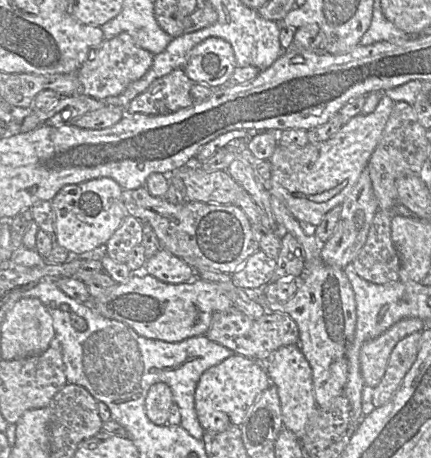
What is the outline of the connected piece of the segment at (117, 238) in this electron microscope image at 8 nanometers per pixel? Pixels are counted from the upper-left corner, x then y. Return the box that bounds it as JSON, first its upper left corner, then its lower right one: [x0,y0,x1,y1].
[104,215,143,263]

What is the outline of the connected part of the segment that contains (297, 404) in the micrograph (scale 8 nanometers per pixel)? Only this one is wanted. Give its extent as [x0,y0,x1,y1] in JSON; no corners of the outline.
[258,344,317,439]

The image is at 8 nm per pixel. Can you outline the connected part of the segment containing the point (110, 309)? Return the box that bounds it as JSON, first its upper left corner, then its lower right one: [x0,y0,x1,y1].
[90,271,232,343]

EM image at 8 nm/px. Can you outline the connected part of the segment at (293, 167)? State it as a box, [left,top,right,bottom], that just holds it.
[268,95,394,227]

